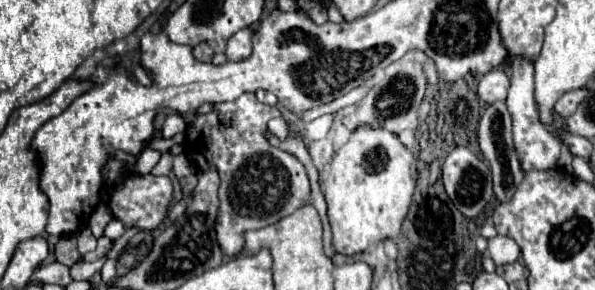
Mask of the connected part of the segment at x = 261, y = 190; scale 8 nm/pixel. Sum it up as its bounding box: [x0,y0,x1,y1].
[184,94,310,256]

